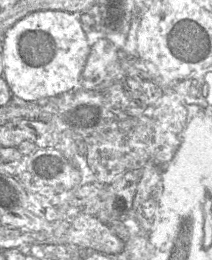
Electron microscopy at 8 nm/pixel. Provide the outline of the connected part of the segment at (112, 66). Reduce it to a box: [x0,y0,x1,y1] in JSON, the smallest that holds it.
[79,38,126,90]

